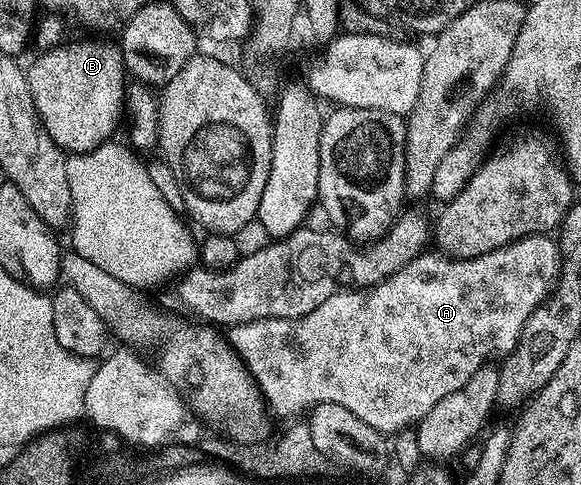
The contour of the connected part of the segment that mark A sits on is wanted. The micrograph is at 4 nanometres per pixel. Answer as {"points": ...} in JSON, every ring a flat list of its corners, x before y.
{"points":[[528,234,526,238,521,238,517,242,508,242,503,248,495,248,483,256,475,256,474,258,451,258,449,255,440,252,432,252,433,254,429,253,430,252,422,252,419,256,415,256,415,260,411,260,403,268,399,268,399,272,395,272,390,278,384,278,379,284,375,284,368,288,340,290,337,294,327,296,327,300,323,300,323,304,319,304,319,308,315,308,311,312,307,312,298,318,264,318,263,320,255,320,254,322,248,322,247,324,228,327,228,345,235,351,236,357,247,367,249,374,252,375,254,383,259,387,260,397,267,403,268,409,273,409,281,418,293,418,296,414,302,413,301,415,304,415,306,411,316,406,318,402,322,402,323,404,339,404,343,408,347,408,347,412,359,416,359,420,363,420,363,424,375,428,383,436,396,435,398,432,420,422,422,412,435,408,435,404,439,404,439,400,443,400,443,396,451,396,451,392,457,392,459,388,463,388,463,384,467,384,467,380,471,380,471,376,475,376,475,372,479,372,486,363,488,363,485,361,487,361,489,357,498,357,497,359,500,359,502,356,512,352,517,346,519,336,523,332,523,328,527,324,531,312,535,312,535,308,539,308,544,304,546,298,553,293,553,288,557,285,557,277,561,274,561,253,559,252,556,241,554,241,552,237,543,234]]}

